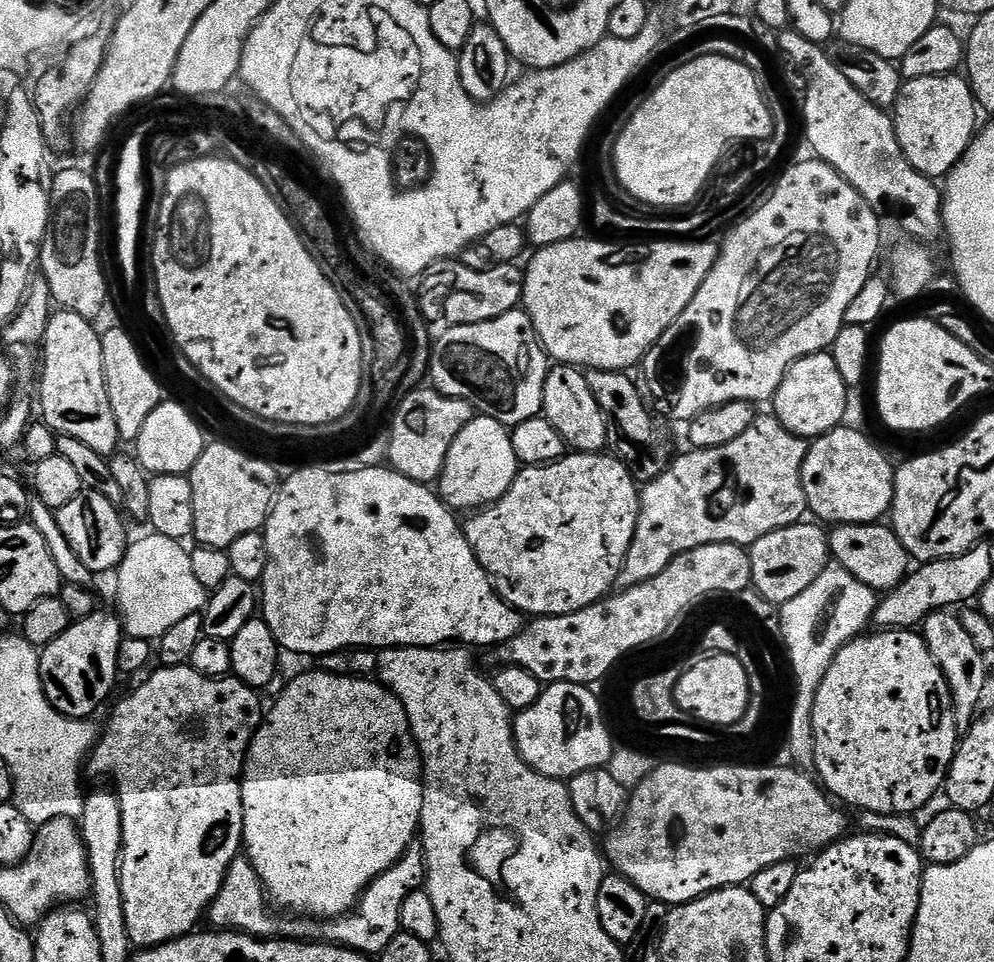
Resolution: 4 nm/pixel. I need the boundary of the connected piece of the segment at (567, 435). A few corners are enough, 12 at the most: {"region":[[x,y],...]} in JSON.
{"region":[[549,367],[542,415],[569,449],[603,453],[608,420],[587,375]]}

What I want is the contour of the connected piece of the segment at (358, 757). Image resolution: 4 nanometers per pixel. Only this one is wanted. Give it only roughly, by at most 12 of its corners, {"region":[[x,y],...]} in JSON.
{"region":[[304,672],[252,735],[242,848],[347,916],[413,847],[420,747],[372,678]]}

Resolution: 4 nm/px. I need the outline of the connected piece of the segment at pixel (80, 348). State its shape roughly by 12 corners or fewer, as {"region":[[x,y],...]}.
{"region":[[48,318],[43,423],[99,456],[122,441],[97,325]]}

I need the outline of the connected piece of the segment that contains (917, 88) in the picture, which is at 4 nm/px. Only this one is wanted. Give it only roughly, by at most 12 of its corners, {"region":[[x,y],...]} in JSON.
{"region":[[963,75],[904,80],[896,137],[910,166],[947,177],[978,131]]}

